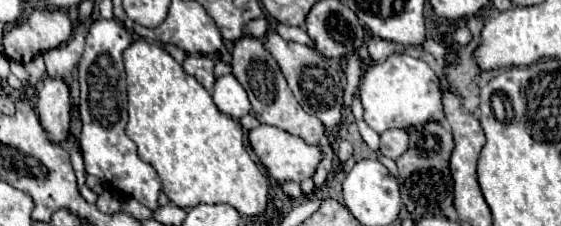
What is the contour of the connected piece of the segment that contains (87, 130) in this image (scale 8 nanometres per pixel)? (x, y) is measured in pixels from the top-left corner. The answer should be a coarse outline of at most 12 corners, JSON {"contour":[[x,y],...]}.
{"contour":[[94,20],[78,62],[88,174],[156,210],[162,182],[126,134],[122,52]]}

